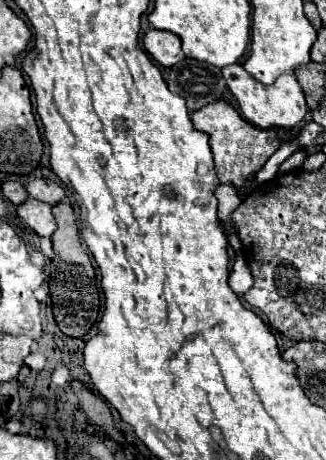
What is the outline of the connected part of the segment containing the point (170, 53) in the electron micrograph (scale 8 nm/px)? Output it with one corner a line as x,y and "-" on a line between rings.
148,30
144,34
144,50
162,66
174,66
184,60
184,52
180,48
180,38
166,30

